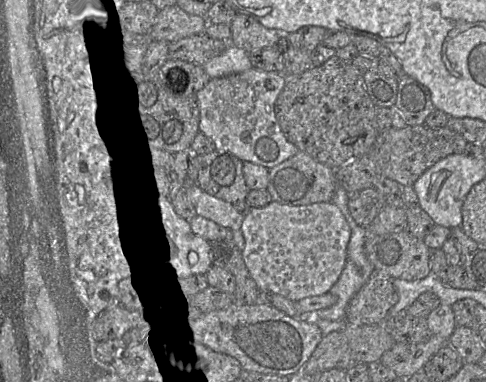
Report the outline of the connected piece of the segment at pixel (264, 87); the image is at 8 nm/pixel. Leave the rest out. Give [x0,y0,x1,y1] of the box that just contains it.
[195,68,299,169]

